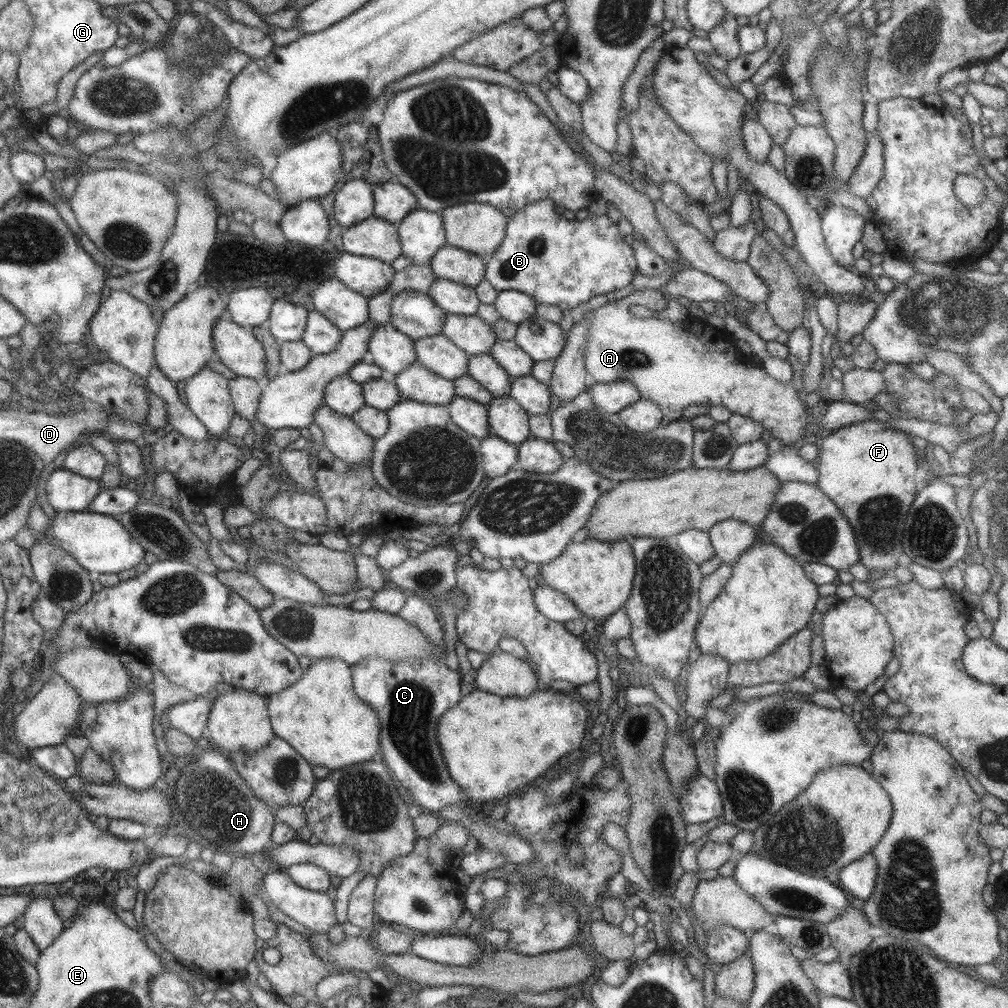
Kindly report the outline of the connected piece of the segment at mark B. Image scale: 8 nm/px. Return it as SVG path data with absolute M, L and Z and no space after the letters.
M553 201L533 202L508 217L503 241L486 257L484 279L495 290L516 290L537 304L555 306L562 311L571 311L597 295L610 296L614 290L625 288L633 275L639 273L632 248L619 235L617 225L605 215L589 214L583 220L566 220L561 214L555 214Z

